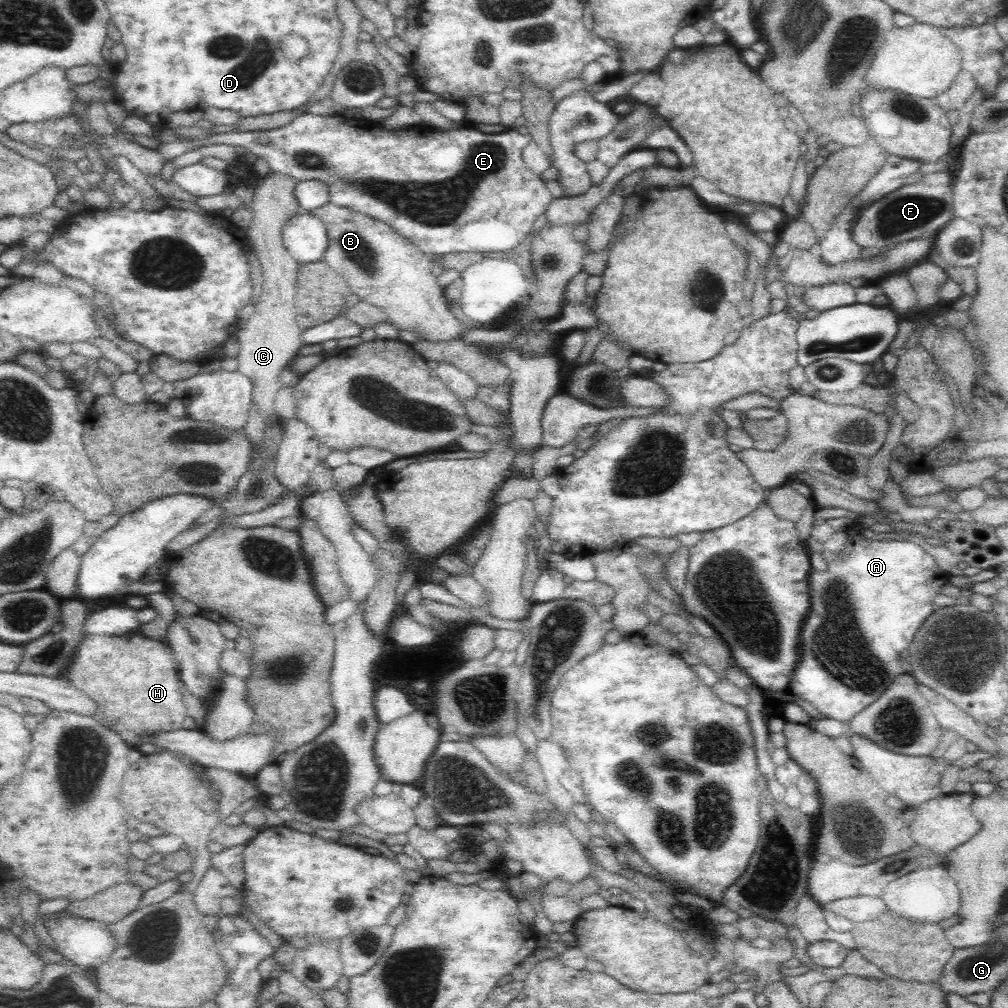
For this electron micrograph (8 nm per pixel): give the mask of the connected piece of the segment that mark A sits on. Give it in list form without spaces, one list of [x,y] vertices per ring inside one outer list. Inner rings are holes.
[[[851,524],[847,526],[844,531],[846,532],[846,544],[844,550],[838,553],[838,555],[848,555],[849,558],[845,561],[829,562],[827,563],[828,571],[816,572],[811,570],[809,578],[810,588],[810,614],[806,618],[806,622],[803,623],[802,632],[800,632],[801,644],[801,657],[798,658],[798,664],[794,668],[793,678],[790,680],[789,690],[793,695],[796,695],[804,700],[807,700],[820,712],[824,714],[824,718],[834,718],[834,720],[840,720],[840,722],[846,722],[849,724],[851,719],[864,710],[874,700],[882,697],[886,688],[892,684],[894,678],[902,672],[900,670],[900,652],[910,646],[916,630],[920,629],[922,622],[925,622],[926,618],[930,617],[930,614],[935,613],[937,607],[933,605],[933,599],[940,595],[941,588],[949,583],[950,575],[948,572],[944,572],[939,568],[939,565],[935,562],[935,559],[925,552],[918,544],[912,542],[906,542],[906,540],[886,540],[884,541],[870,541],[863,537],[864,528],[858,524]]]

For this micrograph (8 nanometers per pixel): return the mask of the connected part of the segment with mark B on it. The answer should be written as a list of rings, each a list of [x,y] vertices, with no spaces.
[[[330,202],[310,213],[320,218],[327,230],[328,246],[321,260],[348,283],[350,290],[359,296],[360,300],[369,302],[384,312],[388,321],[395,327],[409,330],[419,339],[434,340],[434,342],[456,340],[470,330],[468,325],[458,321],[450,311],[450,304],[444,297],[445,289],[438,286],[439,278],[432,275],[432,260],[428,258],[430,255],[418,249],[412,241],[406,240],[384,222],[378,222],[370,216],[358,214],[350,208],[336,206]]]

